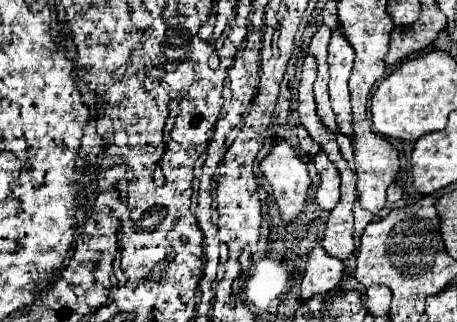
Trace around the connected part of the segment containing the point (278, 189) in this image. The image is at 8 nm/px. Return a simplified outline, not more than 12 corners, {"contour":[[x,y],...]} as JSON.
{"contour":[[277,142],[259,166],[283,222],[305,210],[311,188],[305,162]]}

